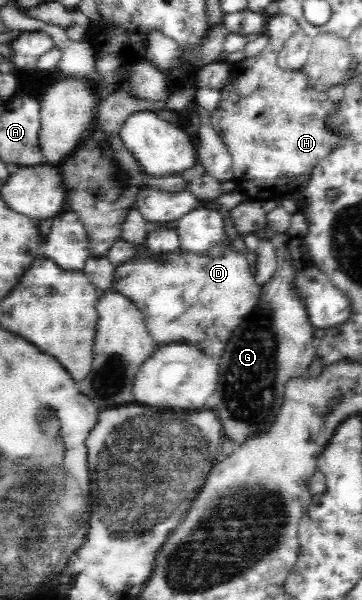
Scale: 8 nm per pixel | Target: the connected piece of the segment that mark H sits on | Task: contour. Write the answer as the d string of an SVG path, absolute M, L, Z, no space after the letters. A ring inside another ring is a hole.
M278 16L267 20L264 34L268 42L265 48L256 56L230 64L229 84L222 88L221 101L212 112L211 124L225 141L232 158L232 180L247 199L271 200L283 197L293 189L302 188L317 164L340 144L342 136L332 132L326 124L329 116L336 113L339 102L332 102L326 92L311 87L303 71L291 72L277 64L277 55L283 50L285 41L299 29L299 23L290 17Z

